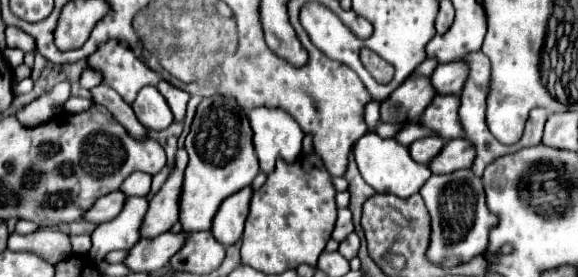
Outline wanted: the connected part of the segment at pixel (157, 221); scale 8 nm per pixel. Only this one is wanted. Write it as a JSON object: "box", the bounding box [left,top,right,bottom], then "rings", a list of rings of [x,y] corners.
{"box":[140,149,188,239],"rings":[[[180,149],[176,153],[176,167],[172,169],[168,181],[150,201],[150,207],[140,225],[140,237],[152,239],[156,235],[162,235],[164,231],[170,231],[170,227],[178,221],[176,199],[180,197],[180,183],[182,183],[182,173],[186,163],[188,163],[188,153]]]}

